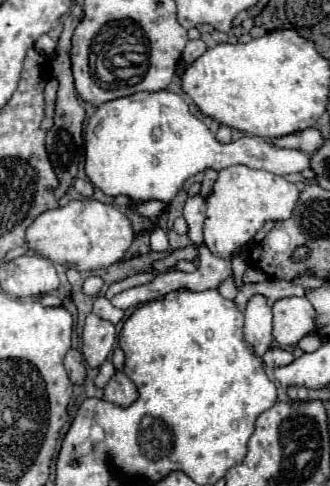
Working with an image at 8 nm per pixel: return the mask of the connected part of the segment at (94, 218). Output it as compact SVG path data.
M71 200L63 208L39 214L25 230L25 240L31 250L55 264L75 266L77 270L97 270L107 268L125 256L133 242L133 228L127 214L111 204L97 200Z

